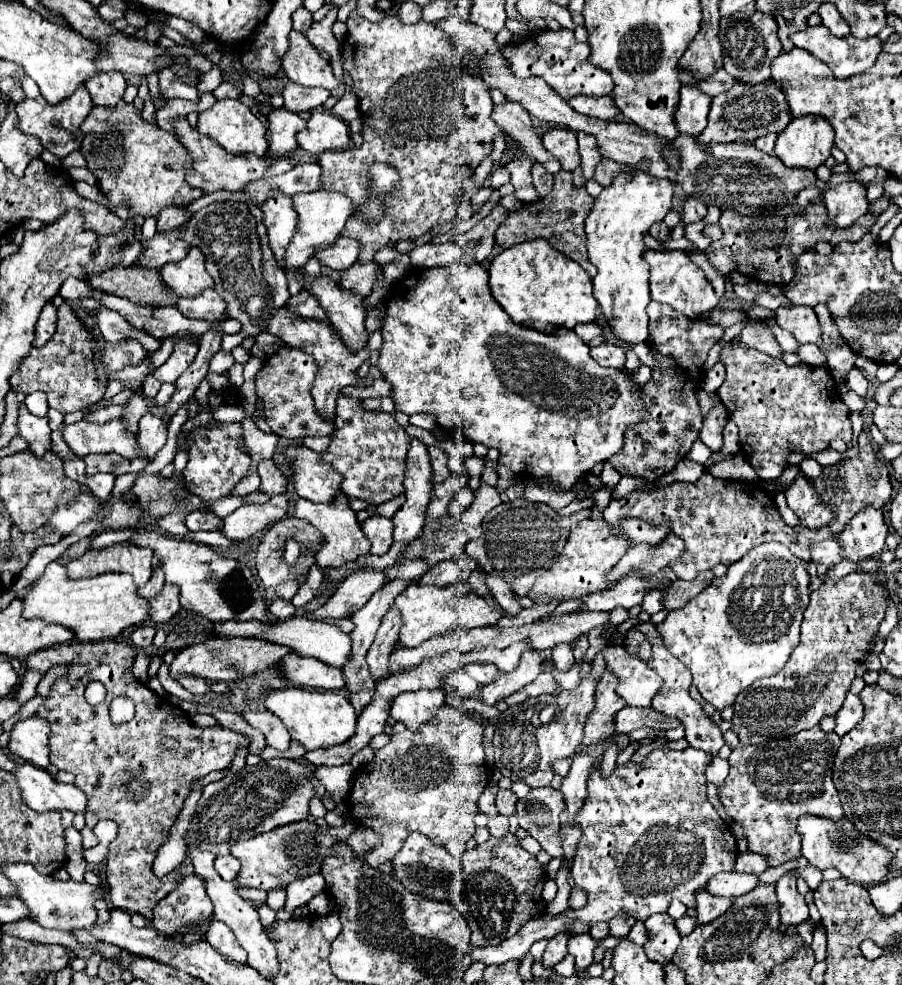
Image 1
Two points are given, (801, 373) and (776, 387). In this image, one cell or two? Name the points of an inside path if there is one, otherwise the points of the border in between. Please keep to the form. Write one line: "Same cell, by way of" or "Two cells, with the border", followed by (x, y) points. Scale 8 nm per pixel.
Same cell, by way of (786, 380)

